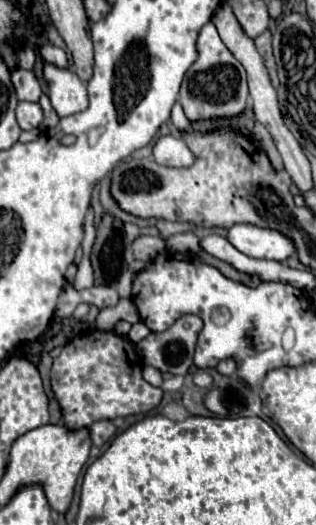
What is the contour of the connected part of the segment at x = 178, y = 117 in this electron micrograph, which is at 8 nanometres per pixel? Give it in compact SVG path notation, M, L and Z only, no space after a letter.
M180 101L174 103L174 107L172 107L172 115L170 115L170 121L172 121L174 127L178 127L180 131L190 131L190 121L186 119L186 115L184 115L184 111L182 111Z

